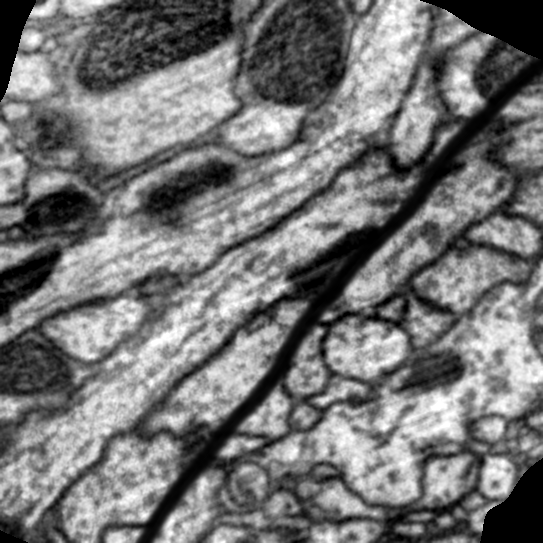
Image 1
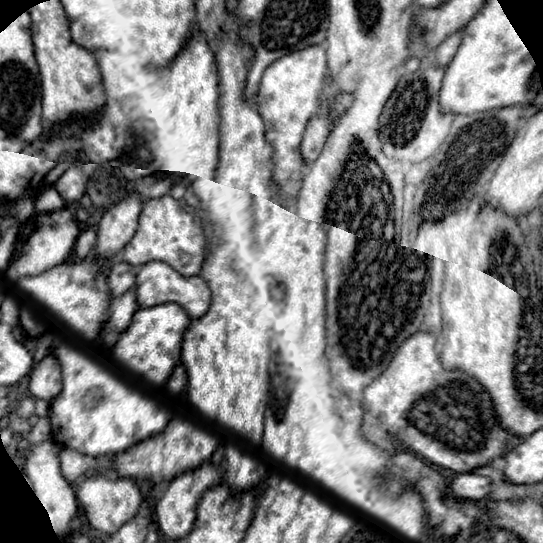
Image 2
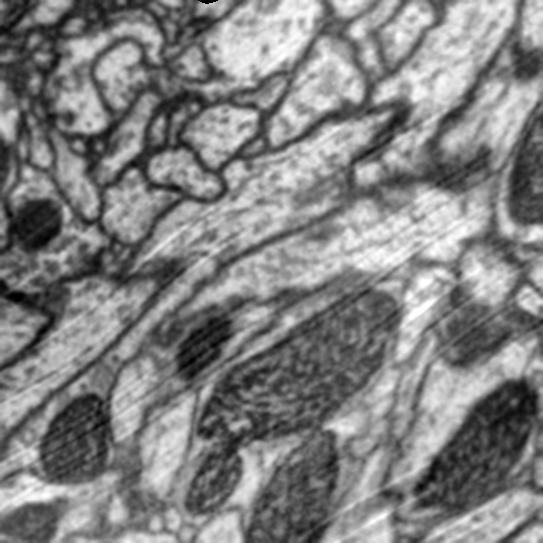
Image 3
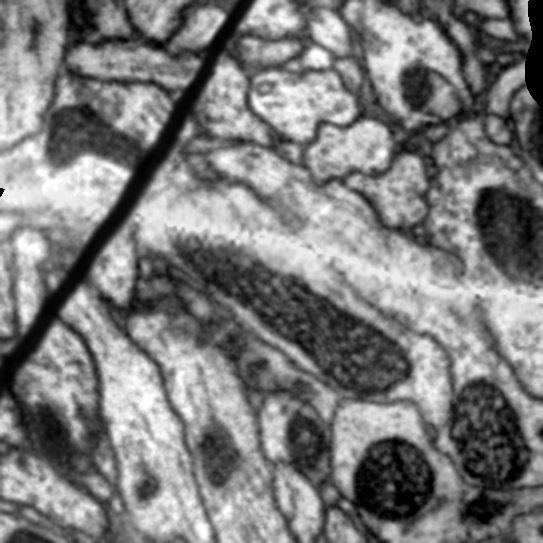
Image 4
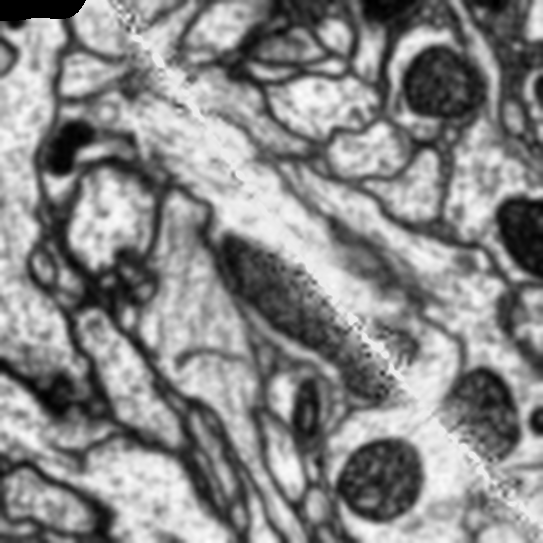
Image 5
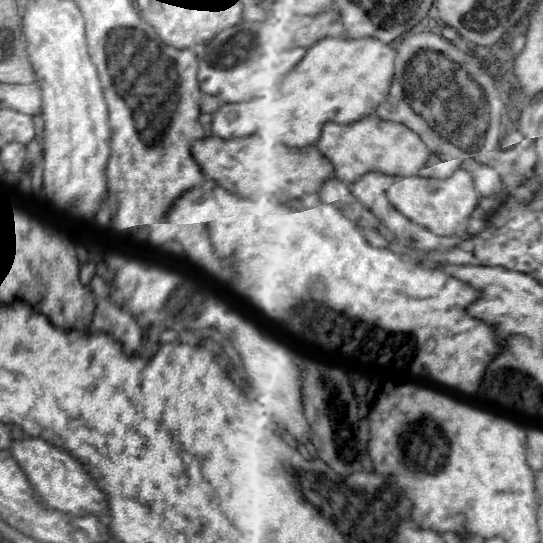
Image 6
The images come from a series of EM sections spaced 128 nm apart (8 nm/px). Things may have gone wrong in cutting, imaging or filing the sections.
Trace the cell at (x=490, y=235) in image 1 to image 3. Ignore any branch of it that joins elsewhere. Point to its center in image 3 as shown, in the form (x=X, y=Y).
(x=398, y=37)

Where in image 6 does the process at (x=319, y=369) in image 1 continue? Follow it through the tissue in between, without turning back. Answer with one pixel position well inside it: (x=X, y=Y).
(x=373, y=144)

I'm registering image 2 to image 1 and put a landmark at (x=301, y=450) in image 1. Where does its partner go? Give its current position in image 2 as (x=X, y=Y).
(x=102, y=250)

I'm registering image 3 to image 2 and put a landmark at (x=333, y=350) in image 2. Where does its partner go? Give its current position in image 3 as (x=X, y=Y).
(x=355, y=299)

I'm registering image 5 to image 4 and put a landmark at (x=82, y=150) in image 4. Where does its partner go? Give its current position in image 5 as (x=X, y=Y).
(x=81, y=152)

